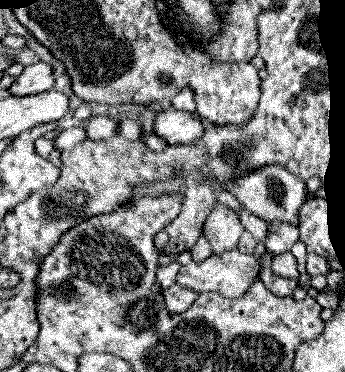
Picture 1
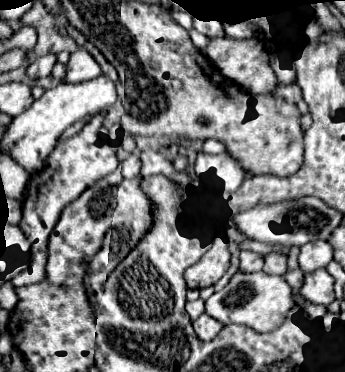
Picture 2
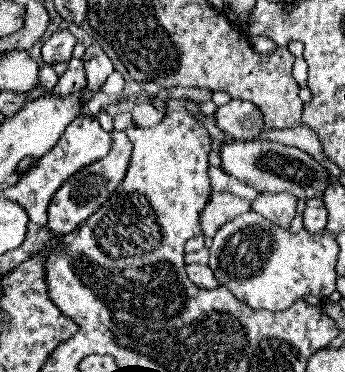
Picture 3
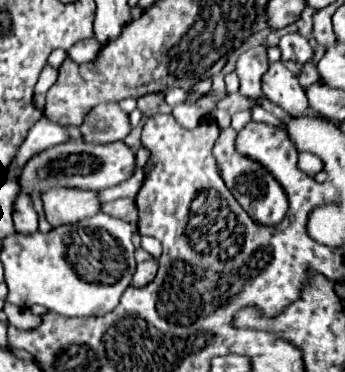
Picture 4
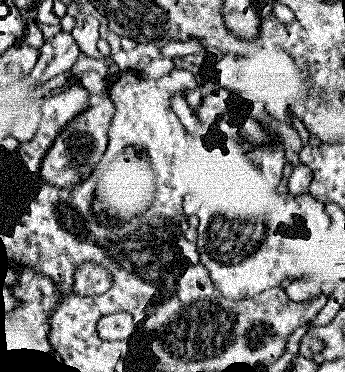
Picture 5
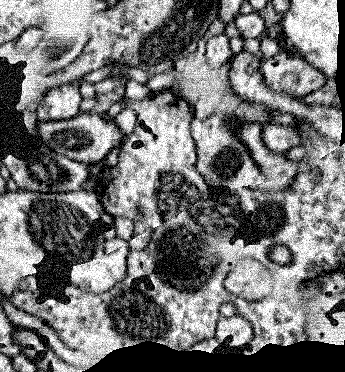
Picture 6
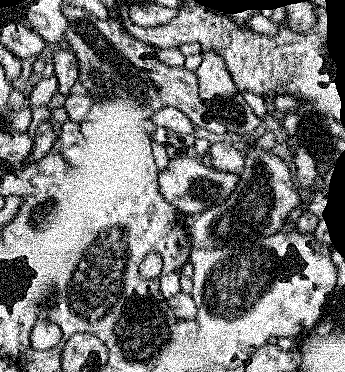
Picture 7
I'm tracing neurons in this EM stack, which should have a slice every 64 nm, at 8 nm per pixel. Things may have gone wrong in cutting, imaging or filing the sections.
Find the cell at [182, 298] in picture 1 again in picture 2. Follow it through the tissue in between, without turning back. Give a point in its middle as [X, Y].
[204, 327]

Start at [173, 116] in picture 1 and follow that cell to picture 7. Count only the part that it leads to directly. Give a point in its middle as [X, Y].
[225, 158]

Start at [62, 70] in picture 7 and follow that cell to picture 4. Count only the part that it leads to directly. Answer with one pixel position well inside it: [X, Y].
[284, 9]

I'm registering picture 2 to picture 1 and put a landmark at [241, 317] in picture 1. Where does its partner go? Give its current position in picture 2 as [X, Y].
[268, 342]

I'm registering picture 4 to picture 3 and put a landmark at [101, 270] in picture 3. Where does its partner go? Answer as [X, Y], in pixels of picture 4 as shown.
[235, 269]

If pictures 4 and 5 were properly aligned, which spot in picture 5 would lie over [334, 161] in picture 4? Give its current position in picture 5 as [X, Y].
[0, 132]

